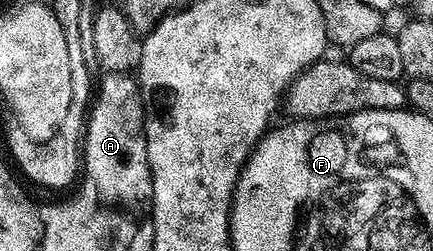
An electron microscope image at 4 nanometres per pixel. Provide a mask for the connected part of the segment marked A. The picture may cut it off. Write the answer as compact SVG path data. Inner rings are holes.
M109 72L103 73L102 87L97 87L96 97L92 102L92 109L88 114L88 125L84 130L84 170L90 173L93 189L98 191L99 199L105 200L110 204L122 204L118 202L138 202L149 199L150 196L150 165L146 163L146 111L142 101L142 91L138 84L137 77L131 76L129 73L125 74L111 74Z

